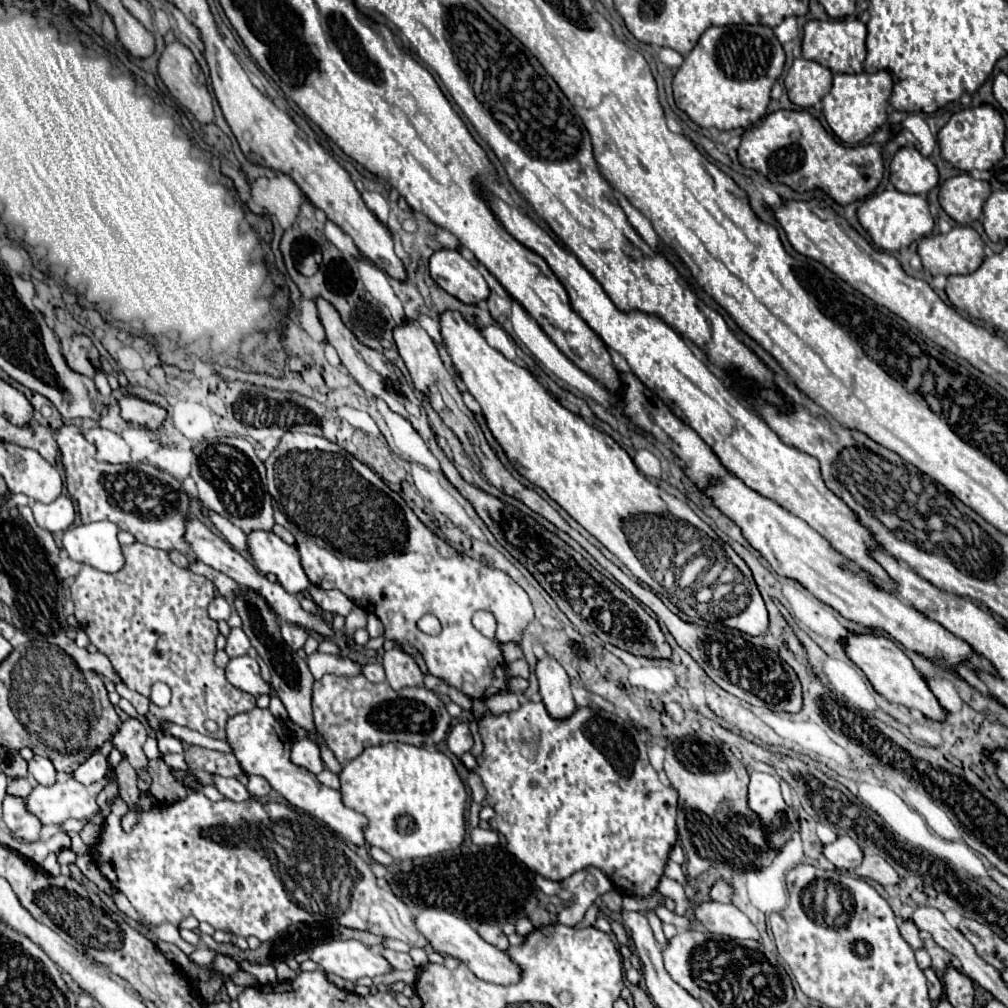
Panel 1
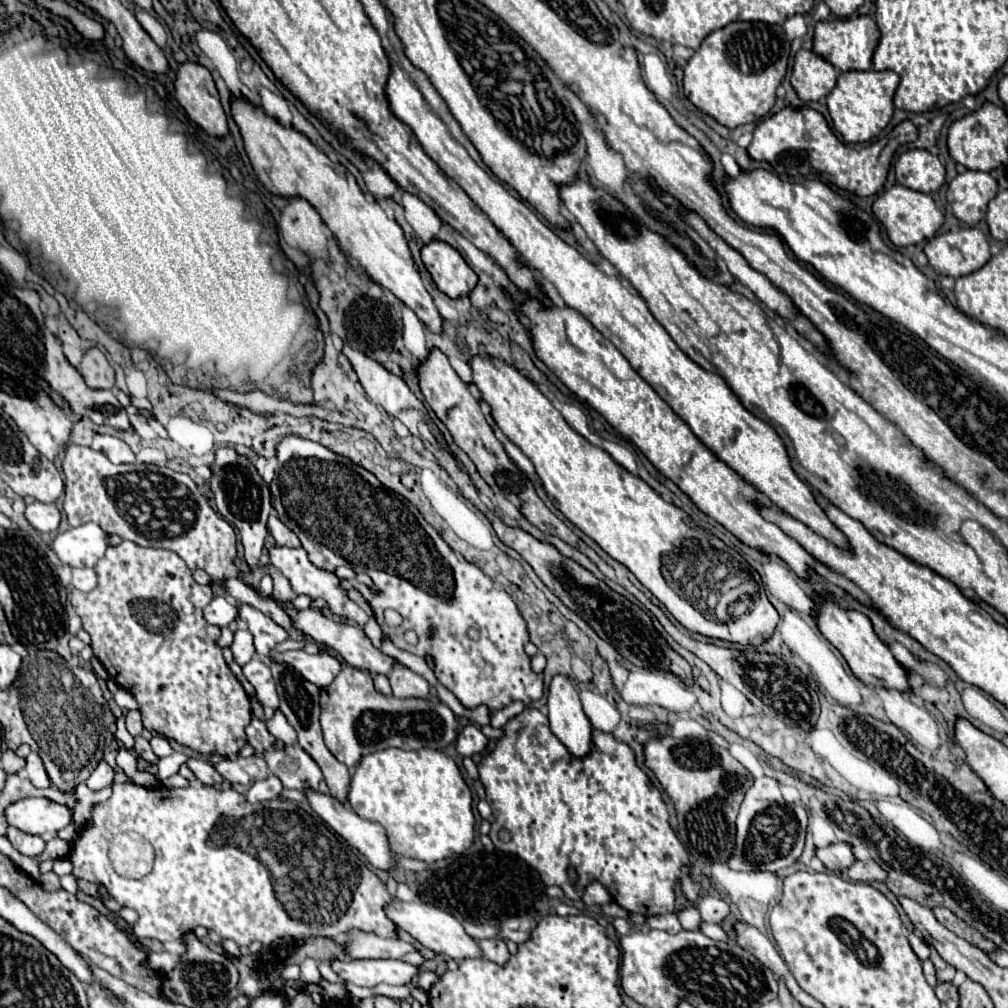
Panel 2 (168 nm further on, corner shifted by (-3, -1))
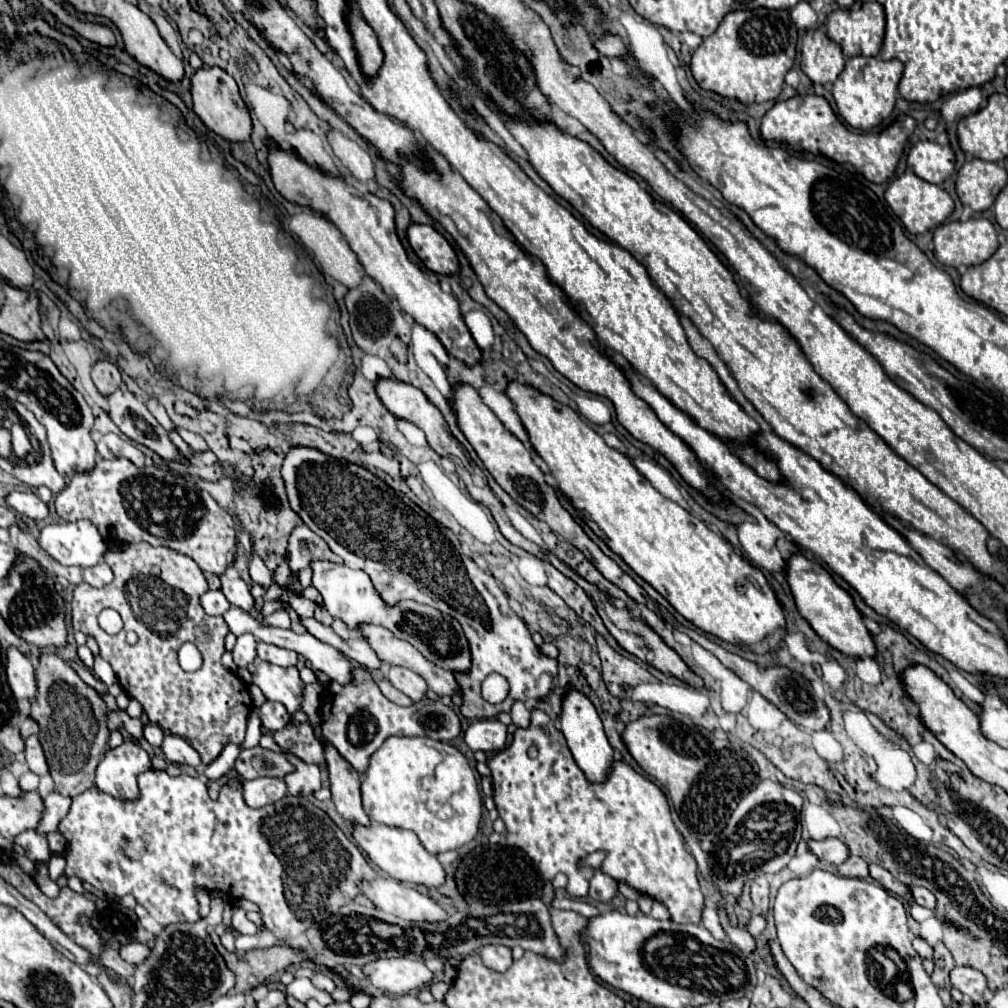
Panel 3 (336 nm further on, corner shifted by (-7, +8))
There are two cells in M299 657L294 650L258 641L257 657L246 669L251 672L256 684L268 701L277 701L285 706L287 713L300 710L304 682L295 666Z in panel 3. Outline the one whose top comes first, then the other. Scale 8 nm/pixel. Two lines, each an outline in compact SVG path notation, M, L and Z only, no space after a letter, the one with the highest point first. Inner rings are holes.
M258 641L257 657L276 666L282 666L282 668L295 667L299 660L294 650L274 646L274 644L267 644L267 642L263 641Z
M256 657L246 669L251 672L253 685L261 688L268 701L283 704L290 715L300 710L304 682L296 667L282 668Z

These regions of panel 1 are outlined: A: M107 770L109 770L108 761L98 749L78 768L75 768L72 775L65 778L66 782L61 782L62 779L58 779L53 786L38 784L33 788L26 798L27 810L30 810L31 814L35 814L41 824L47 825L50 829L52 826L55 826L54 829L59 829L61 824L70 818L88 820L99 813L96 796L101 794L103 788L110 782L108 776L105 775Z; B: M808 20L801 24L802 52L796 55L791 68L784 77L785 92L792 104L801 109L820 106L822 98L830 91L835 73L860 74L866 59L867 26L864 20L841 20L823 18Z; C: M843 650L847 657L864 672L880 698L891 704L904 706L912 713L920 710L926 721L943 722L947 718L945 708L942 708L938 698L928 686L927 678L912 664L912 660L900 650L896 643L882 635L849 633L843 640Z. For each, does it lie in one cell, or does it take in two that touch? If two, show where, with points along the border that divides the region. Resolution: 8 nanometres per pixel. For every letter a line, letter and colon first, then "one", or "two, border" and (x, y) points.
A: two, border (105, 775), (101, 780), (88, 784), (79, 783), (69, 776)
B: two, border (798, 55), (817, 61), (827, 67), (833, 74)
C: one

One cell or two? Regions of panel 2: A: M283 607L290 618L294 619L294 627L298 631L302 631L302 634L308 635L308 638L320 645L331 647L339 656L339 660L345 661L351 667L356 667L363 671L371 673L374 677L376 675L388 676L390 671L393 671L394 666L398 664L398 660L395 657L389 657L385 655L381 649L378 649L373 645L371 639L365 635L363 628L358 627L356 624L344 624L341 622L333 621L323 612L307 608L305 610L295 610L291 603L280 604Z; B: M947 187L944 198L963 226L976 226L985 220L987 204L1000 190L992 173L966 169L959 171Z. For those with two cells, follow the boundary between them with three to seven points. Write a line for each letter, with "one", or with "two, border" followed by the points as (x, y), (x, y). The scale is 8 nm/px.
A: one
B: one

